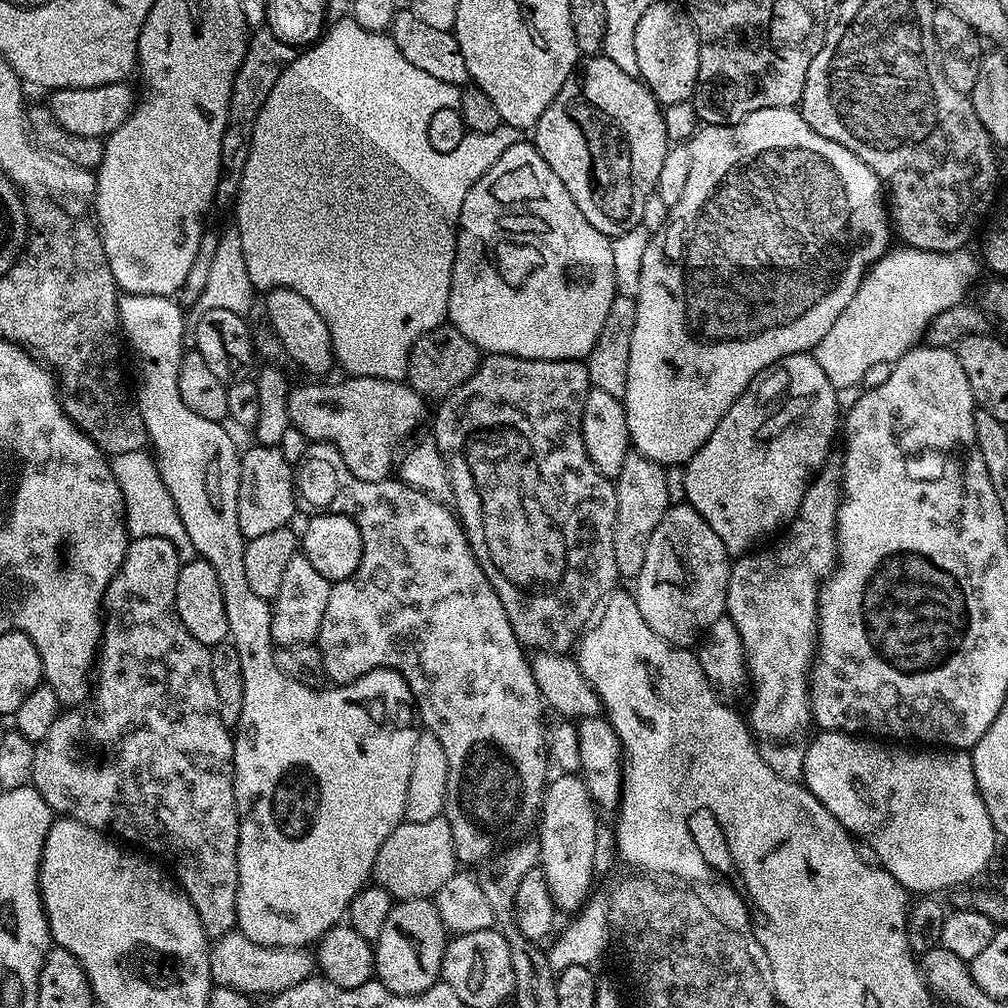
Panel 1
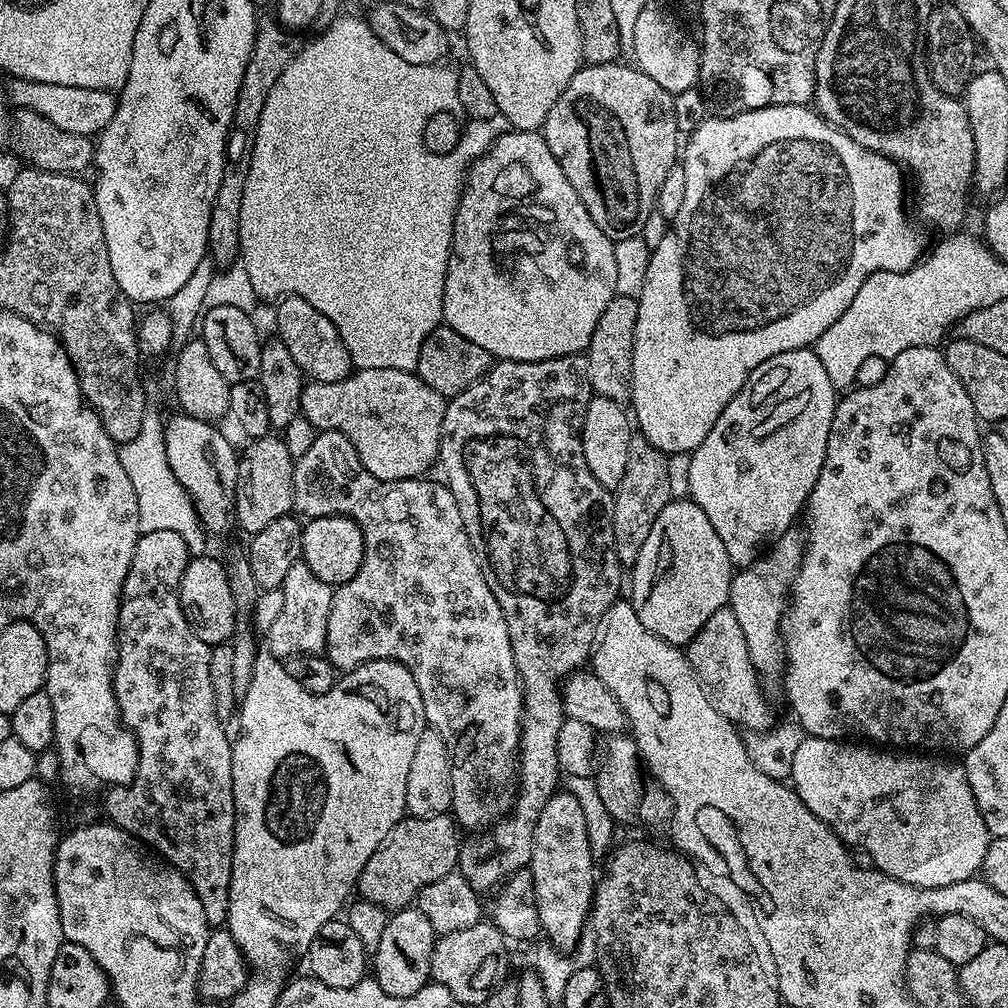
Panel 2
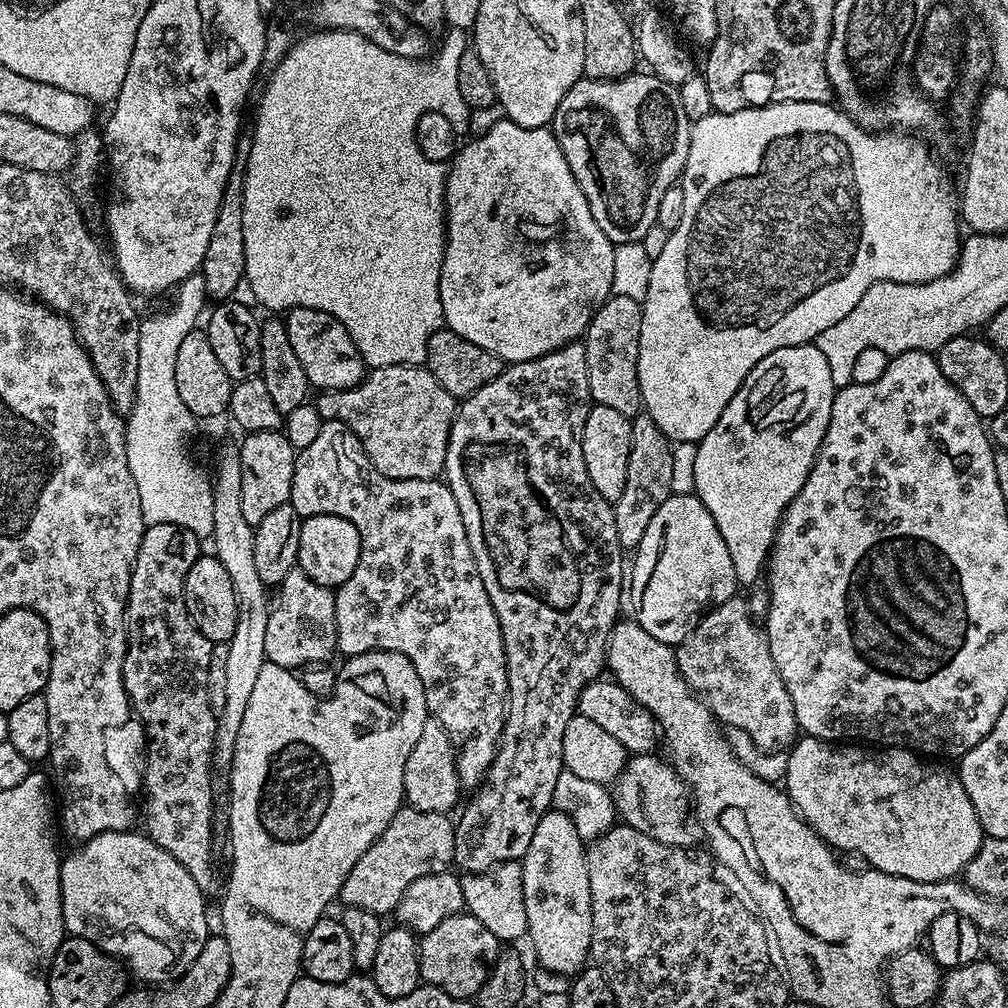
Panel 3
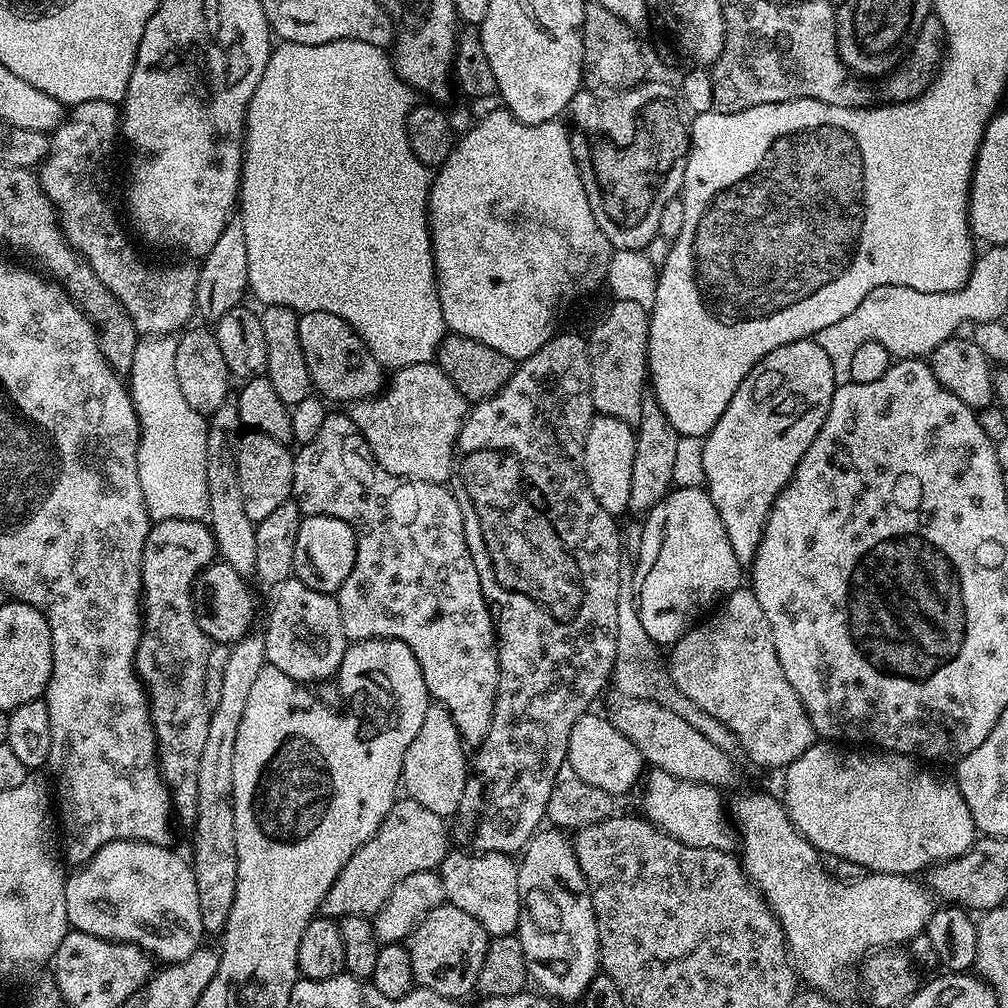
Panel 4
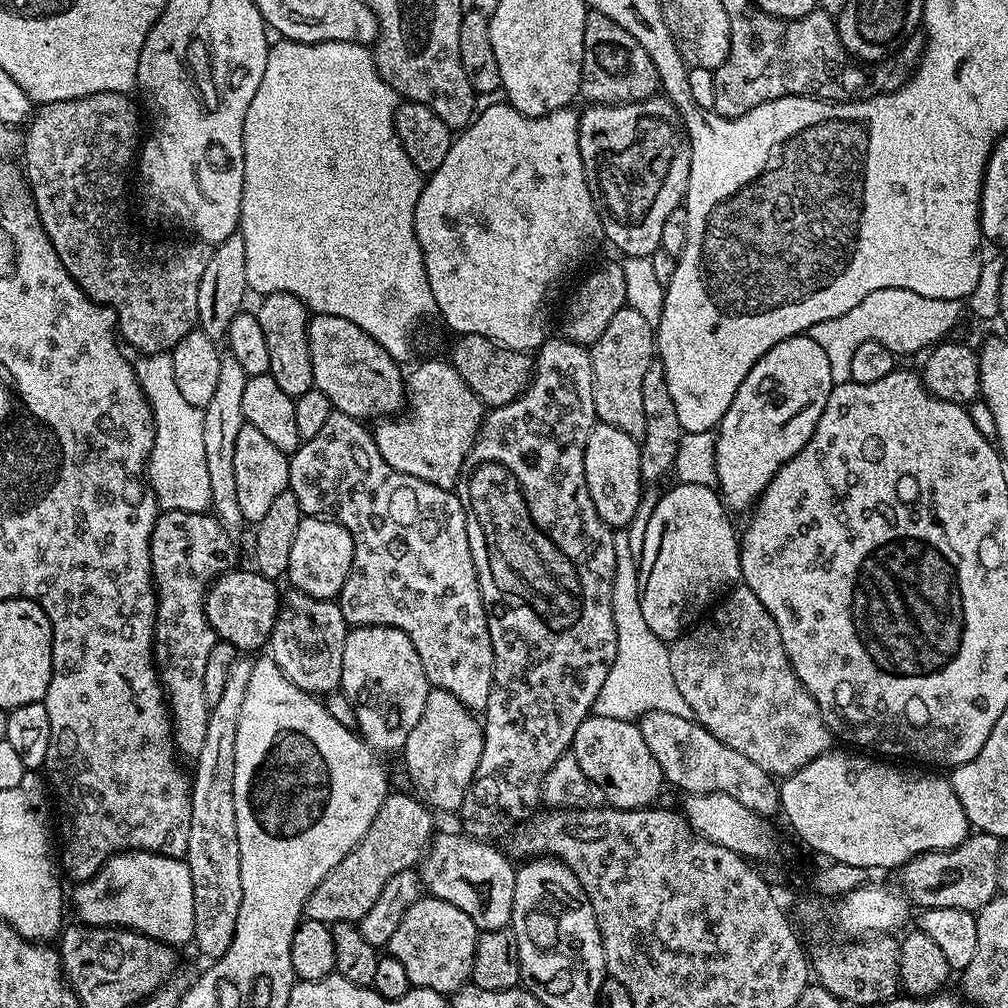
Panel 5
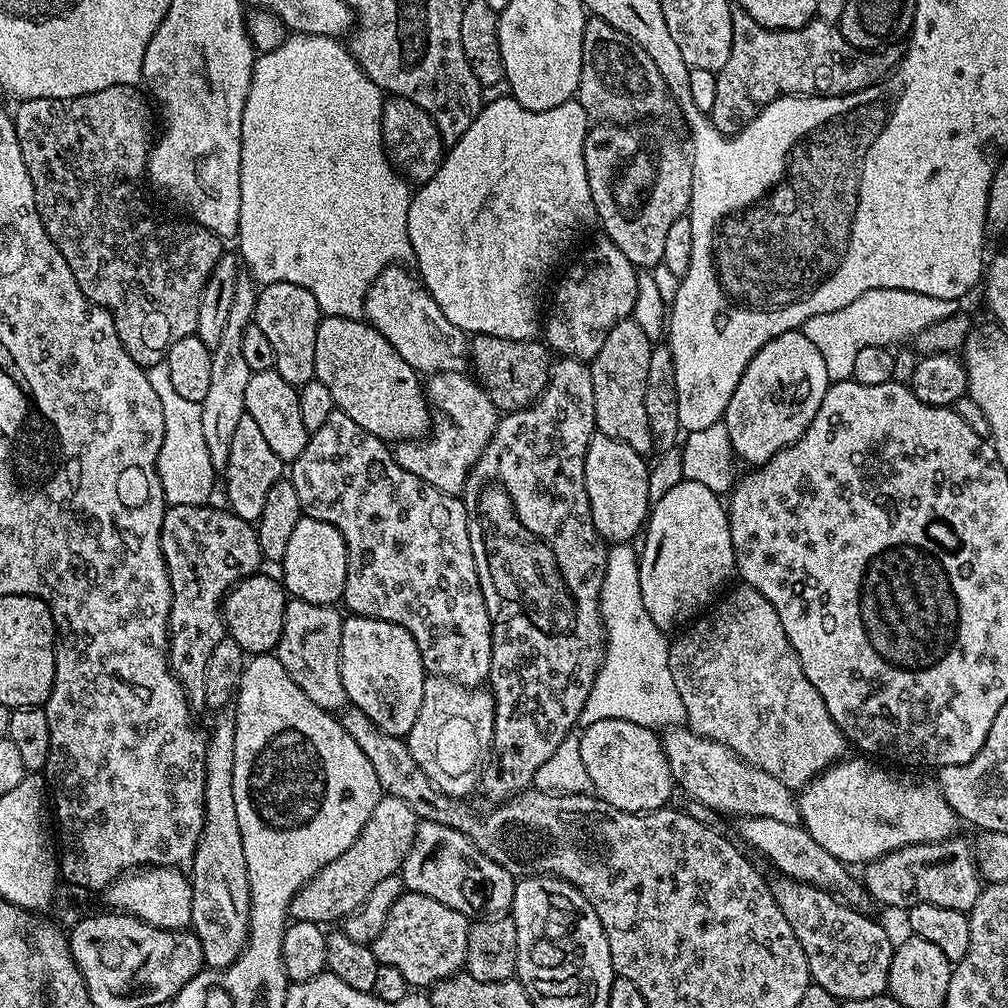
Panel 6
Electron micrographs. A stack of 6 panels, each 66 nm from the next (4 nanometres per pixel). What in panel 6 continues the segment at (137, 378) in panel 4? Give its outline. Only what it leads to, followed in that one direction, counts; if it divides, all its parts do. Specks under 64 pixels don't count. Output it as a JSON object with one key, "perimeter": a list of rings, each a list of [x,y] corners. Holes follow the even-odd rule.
{"perimeter":[[[167,362],[154,364],[147,369],[150,386],[154,386],[154,394],[158,394],[158,402],[162,402],[162,450],[158,450],[158,478],[162,482],[164,503],[171,506],[194,506],[208,504],[211,501],[212,487],[217,487],[218,473],[210,462],[210,453],[206,450],[206,437],[202,431],[202,410],[198,402],[190,402],[182,398],[174,390],[174,381],[170,379],[170,366]]]}

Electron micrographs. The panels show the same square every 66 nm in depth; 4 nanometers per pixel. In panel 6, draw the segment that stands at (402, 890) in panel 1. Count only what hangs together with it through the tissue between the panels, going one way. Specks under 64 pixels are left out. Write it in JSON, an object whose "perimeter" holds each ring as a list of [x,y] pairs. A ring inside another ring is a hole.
{"perimeter":[[[381,795],[378,806],[374,806],[374,814],[362,826],[358,838],[334,862],[330,862],[308,884],[294,894],[288,907],[288,914],[292,920],[314,922],[321,926],[332,926],[335,922],[343,921],[358,906],[362,906],[370,898],[374,886],[382,882],[382,878],[397,875],[403,869],[406,854],[410,854],[410,846],[414,842],[414,834],[418,823],[418,814],[411,804],[402,802],[402,798]]]}

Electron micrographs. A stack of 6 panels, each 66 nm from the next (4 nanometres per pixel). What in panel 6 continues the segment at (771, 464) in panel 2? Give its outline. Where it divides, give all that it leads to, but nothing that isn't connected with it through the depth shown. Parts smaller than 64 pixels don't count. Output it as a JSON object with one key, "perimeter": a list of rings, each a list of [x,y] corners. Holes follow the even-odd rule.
{"perimeter":[[[802,330],[778,334],[778,338],[766,342],[766,346],[762,346],[762,350],[758,350],[758,354],[754,354],[752,361],[746,366],[746,370],[734,390],[734,394],[730,394],[730,402],[724,411],[723,424],[729,432],[730,442],[735,452],[735,459],[740,462],[745,460],[746,463],[752,464],[748,466],[759,466],[765,464],[770,458],[774,458],[774,454],[778,454],[798,438],[802,438],[806,426],[810,426],[810,422],[814,422],[814,414],[818,414],[818,406],[822,406],[822,398],[826,398],[826,390],[829,383],[830,381],[826,374],[826,362],[822,359],[822,354],[818,354],[818,346],[814,346],[814,342],[810,342],[810,338],[806,338],[806,334]]]}

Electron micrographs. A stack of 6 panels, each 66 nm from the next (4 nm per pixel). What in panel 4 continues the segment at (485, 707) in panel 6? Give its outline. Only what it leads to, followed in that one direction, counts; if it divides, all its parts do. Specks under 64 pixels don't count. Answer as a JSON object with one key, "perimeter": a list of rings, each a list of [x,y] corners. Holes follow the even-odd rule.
{"perimeter":[[[430,706],[422,718],[422,727],[414,734],[414,742],[406,750],[402,788],[407,799],[418,802],[418,806],[426,806],[426,810],[434,810],[434,814],[445,818],[455,817],[458,806],[462,802],[464,783],[470,775],[470,760],[464,757],[465,745],[460,739],[458,730],[452,721],[452,715],[444,708]]]}

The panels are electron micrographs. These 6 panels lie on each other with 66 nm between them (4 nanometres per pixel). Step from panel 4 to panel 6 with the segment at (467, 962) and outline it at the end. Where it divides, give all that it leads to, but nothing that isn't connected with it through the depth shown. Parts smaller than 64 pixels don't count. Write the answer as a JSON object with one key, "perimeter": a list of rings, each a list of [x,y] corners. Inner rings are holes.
{"perimeter":[[[405,890],[394,906],[390,906],[386,926],[382,926],[382,934],[378,934],[370,947],[380,965],[394,966],[413,989],[424,990],[463,969],[469,927],[469,917],[458,910],[450,910],[450,906],[434,902],[434,898],[426,898],[426,894]]]}

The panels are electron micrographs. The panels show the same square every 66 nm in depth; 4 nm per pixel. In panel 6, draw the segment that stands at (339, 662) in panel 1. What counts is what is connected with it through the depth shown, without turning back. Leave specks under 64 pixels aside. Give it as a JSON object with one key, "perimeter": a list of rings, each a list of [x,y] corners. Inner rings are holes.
{"perimeter":[[[338,411],[332,412],[330,418],[326,418],[326,423],[318,431],[309,435],[306,450],[302,450],[302,454],[298,454],[298,458],[291,461],[290,468],[292,468],[290,479],[294,490],[298,490],[301,513],[310,518],[318,518],[322,522],[330,522],[330,526],[334,526],[346,542],[348,573],[346,574],[342,604],[349,608],[347,611],[354,616],[384,619],[386,622],[397,623],[398,626],[405,627],[413,635],[414,642],[417,643],[418,650],[421,652],[425,673],[456,680],[465,688],[483,685],[488,680],[490,662],[492,661],[492,623],[490,614],[484,605],[484,595],[478,582],[474,550],[470,550],[468,511],[464,508],[463,499],[459,495],[443,492],[430,486],[430,482],[422,482],[422,478],[410,474],[410,470],[402,470],[402,466],[398,466],[393,449],[385,441],[362,430],[362,426],[358,426],[358,422],[354,422],[354,418],[346,418],[346,414]]]}

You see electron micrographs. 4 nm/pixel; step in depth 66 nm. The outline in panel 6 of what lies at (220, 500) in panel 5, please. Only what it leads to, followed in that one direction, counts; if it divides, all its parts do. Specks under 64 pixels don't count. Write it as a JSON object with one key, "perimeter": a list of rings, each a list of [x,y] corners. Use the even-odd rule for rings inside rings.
{"perimeter":[[[237,275],[234,303],[230,305],[230,319],[226,321],[226,330],[222,333],[218,346],[212,349],[210,386],[206,390],[206,398],[200,403],[206,450],[209,451],[210,462],[218,474],[223,473],[224,467],[228,464],[230,442],[234,442],[234,429],[237,428],[239,420],[246,415],[246,382],[250,382],[253,373],[250,366],[246,366],[246,357],[242,355],[242,334],[249,324],[253,323],[257,295],[251,275]]]}

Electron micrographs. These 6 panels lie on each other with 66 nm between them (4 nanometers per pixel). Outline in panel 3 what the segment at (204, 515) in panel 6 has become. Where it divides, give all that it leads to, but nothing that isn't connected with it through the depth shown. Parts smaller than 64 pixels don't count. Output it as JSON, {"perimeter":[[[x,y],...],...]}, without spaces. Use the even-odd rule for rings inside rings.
{"perimeter":[[[150,524],[145,527],[144,537],[138,546],[138,554],[132,567],[130,590],[128,591],[128,610],[126,613],[128,653],[122,666],[122,678],[124,679],[124,689],[128,695],[128,700],[132,704],[133,713],[136,719],[143,724],[146,737],[146,763],[142,781],[143,831],[158,846],[162,846],[162,850],[166,850],[166,854],[178,858],[178,862],[182,862],[182,866],[186,866],[186,870],[190,870],[190,878],[194,878],[194,882],[198,882],[200,889],[206,894],[212,894],[212,891],[216,888],[216,864],[212,861],[212,819],[216,816],[216,800],[212,797],[212,776],[214,777],[212,751],[214,750],[214,734],[216,733],[216,718],[218,715],[210,706],[210,694],[208,693],[208,667],[210,666],[213,643],[201,634],[198,626],[194,626],[184,601],[186,574],[190,574],[190,566],[194,566],[194,562],[202,554],[200,544],[202,544],[201,537],[195,536],[188,528],[179,528],[177,524]]]}

